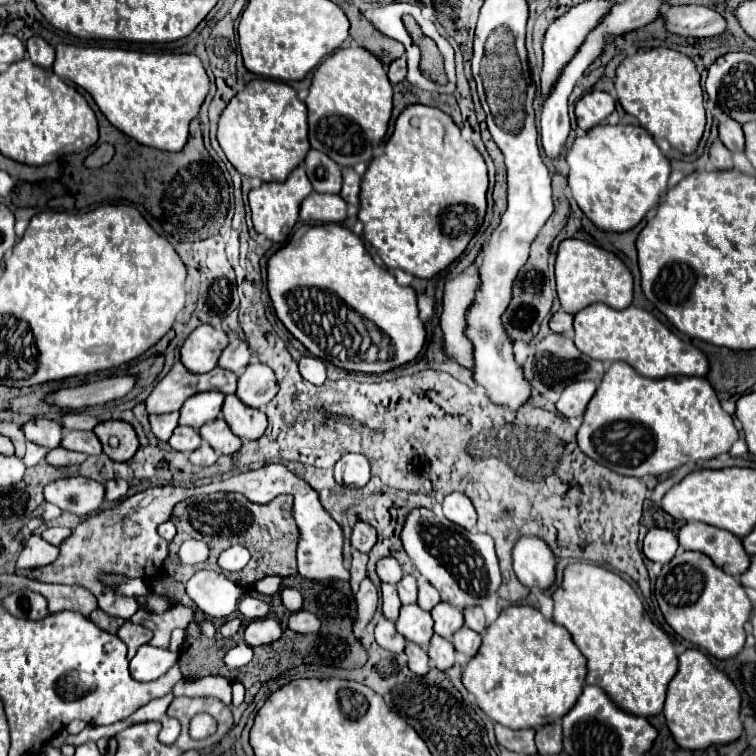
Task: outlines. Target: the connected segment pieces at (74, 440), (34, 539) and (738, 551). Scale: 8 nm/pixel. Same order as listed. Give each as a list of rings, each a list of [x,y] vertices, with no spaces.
[[[67,431],[61,447],[69,451],[79,451],[85,455],[101,455],[101,443],[93,431]]]
[[[33,533],[27,539],[27,543],[25,543],[25,547],[17,559],[17,567],[19,569],[23,569],[23,567],[35,569],[35,567],[43,567],[43,565],[53,563],[57,557],[59,557],[59,547],[45,541],[39,533]]]
[[[691,521],[679,529],[677,539],[685,551],[705,553],[717,567],[725,567],[729,575],[741,575],[749,567],[749,555],[745,555],[741,539],[729,531]]]

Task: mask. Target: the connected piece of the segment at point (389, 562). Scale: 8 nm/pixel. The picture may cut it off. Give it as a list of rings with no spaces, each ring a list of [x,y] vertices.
[[[383,557],[383,559],[377,561],[377,575],[379,575],[381,581],[395,585],[395,583],[401,579],[403,571],[401,571],[401,565],[397,563],[397,559],[393,559],[393,557]]]

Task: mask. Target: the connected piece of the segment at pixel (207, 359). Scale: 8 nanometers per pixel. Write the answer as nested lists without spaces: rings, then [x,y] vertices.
[[[199,325],[181,347],[181,363],[191,373],[207,373],[217,367],[221,351],[227,347],[229,337],[223,329]]]

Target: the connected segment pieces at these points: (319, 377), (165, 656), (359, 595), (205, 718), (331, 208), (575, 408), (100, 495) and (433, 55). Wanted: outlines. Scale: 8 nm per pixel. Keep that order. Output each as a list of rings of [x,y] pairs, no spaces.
[[[301,357],[299,359],[299,373],[311,381],[313,385],[323,385],[327,377],[326,362],[319,357]]]
[[[141,645],[131,659],[131,677],[135,681],[157,681],[163,677],[177,661],[177,655],[167,649],[157,649],[153,645]]]
[[[363,579],[359,591],[355,594],[355,601],[357,601],[357,617],[353,623],[353,635],[357,639],[361,639],[367,623],[371,621],[371,617],[375,615],[375,609],[377,609],[377,601],[379,601],[377,587],[369,579]]]
[[[207,713],[194,716],[189,725],[189,734],[195,739],[204,739],[211,736],[217,730],[217,722]]]
[[[313,191],[307,199],[303,199],[299,209],[299,219],[321,221],[321,223],[341,223],[345,221],[345,209],[347,209],[347,203],[339,195],[323,195]]]
[[[593,381],[589,383],[571,383],[569,387],[565,387],[565,391],[561,393],[557,405],[557,411],[565,417],[579,417],[583,415],[589,399],[593,397],[597,385]]]
[[[65,477],[59,481],[53,481],[45,487],[45,501],[57,505],[61,511],[79,515],[79,517],[87,517],[91,513],[95,513],[99,509],[99,505],[105,499],[105,487],[103,483],[95,481],[95,479],[87,479],[87,477]]]
[[[405,15],[403,23],[405,23],[407,33],[415,41],[415,45],[421,49],[421,73],[433,81],[443,79],[443,57],[441,57],[435,41],[421,33],[417,21],[411,15]]]

